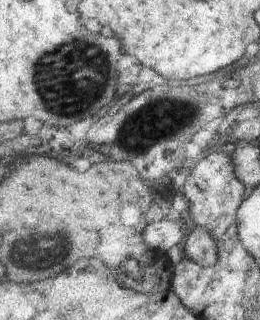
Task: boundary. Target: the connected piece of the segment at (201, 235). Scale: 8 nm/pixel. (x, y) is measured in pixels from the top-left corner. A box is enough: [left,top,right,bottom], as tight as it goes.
[185,227,219,266]

